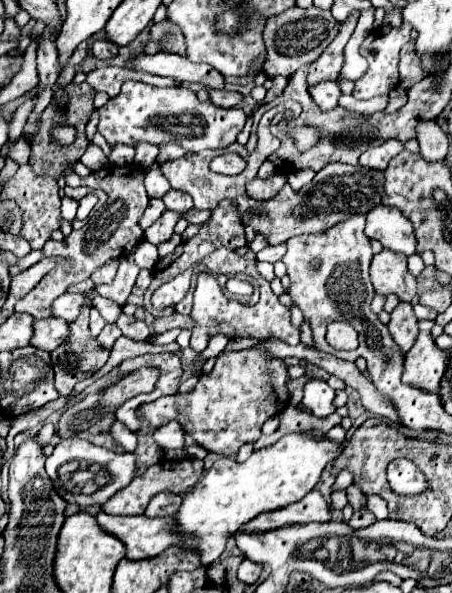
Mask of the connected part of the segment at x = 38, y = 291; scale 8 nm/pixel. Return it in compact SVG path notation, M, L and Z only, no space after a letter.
M136 164L128 166L114 166L114 168L102 168L92 172L88 178L78 178L76 174L66 176L68 186L88 186L88 188L102 188L108 194L108 202L102 206L98 214L92 216L86 230L72 230L70 236L64 238L64 242L48 240L44 246L46 256L68 256L72 260L70 266L56 266L50 270L34 290L30 290L18 304L16 312L28 312L36 320L50 316L50 304L54 304L54 298L62 296L70 284L78 284L82 280L88 280L90 274L104 266L112 258L120 258L132 252L132 248L142 240L144 230L140 228L140 218L144 208L148 206L148 194L142 184L142 170Z

